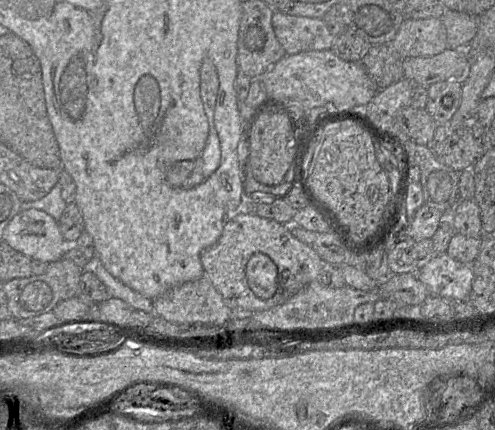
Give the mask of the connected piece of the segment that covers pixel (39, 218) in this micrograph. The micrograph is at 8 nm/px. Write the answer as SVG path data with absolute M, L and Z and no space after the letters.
M33 208L14 216L4 229L2 240L31 260L46 263L62 259L69 249L58 221L48 213Z

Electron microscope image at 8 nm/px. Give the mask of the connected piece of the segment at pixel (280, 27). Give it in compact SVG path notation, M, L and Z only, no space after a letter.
M275 9L272 25L287 55L331 49L335 37L322 18L289 15Z

